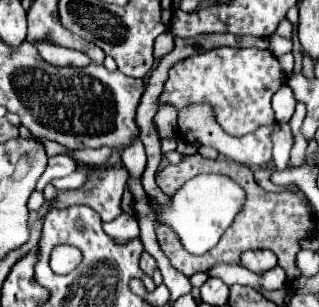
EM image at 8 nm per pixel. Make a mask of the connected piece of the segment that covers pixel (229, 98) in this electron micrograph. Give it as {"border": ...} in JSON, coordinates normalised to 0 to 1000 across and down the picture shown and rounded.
{"border":[[[668,156],[567,195],[530,221],[530,254],[498,313],[498,345],[536,339],[549,358],[574,358],[599,339],[655,339],[674,365],[680,404],[724,443],[768,443],[818,410],[856,410],[862,371],[850,352],[856,306],[881,287],[881,208],[843,163],[812,156]]]}

